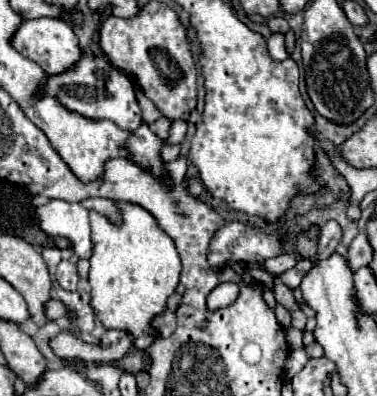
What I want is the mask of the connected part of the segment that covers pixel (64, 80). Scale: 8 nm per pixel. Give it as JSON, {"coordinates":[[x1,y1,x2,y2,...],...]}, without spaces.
{"coordinates":[[82,53,82,59,76,63,74,69,48,79,48,93,58,97,68,109,78,111,92,119,114,121,120,129,134,131,142,125,140,105,136,101,132,81,128,79,128,75,112,67,104,57]]}

